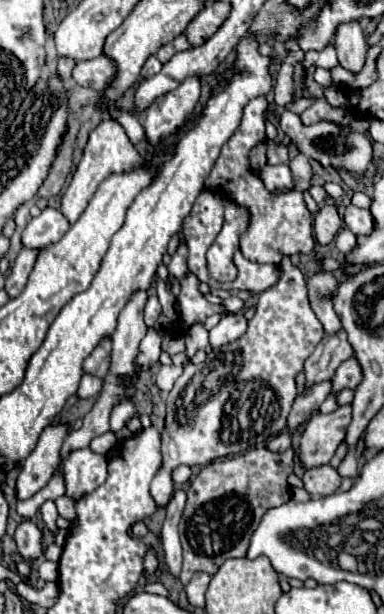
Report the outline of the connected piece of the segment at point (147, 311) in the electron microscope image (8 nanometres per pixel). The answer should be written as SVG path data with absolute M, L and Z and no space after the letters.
M150 296L148 302L146 302L146 308L144 308L144 320L146 320L146 326L152 328L158 316L160 316L160 304L158 304L158 298L156 298L156 296Z

